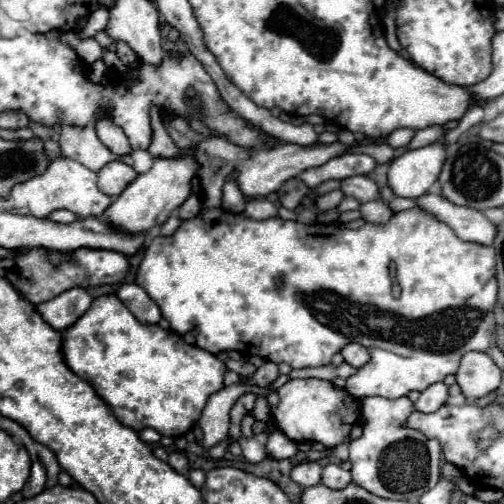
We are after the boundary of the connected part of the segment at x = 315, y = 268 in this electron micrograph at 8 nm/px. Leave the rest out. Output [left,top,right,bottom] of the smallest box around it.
[135,207,497,399]

